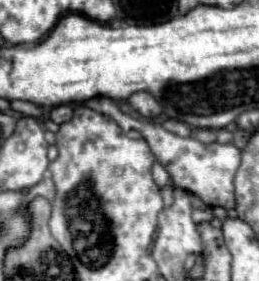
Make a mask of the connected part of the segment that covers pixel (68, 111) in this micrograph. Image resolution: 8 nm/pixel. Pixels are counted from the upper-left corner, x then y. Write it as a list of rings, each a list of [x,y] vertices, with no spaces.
[[[70,104],[56,106],[56,108],[50,110],[48,118],[50,118],[52,122],[56,122],[56,124],[64,124],[64,122],[68,122],[68,120],[72,118],[72,106],[70,106]]]

